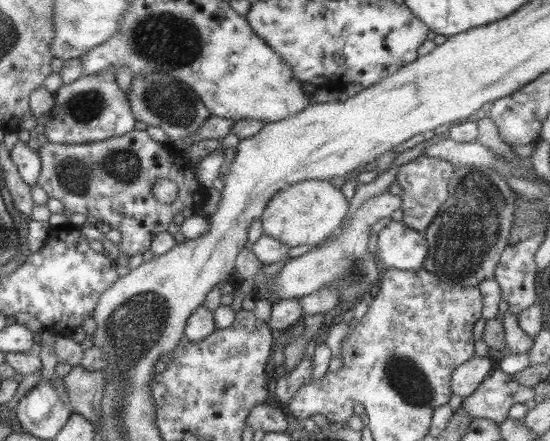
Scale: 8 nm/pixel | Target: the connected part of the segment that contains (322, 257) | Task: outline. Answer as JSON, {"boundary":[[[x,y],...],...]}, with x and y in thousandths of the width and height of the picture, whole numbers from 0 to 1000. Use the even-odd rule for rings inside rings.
{"boundary":[[[698,433],[691,442],[676,444],[658,458],[636,492],[636,501],[615,533],[542,583],[527,583],[520,590],[513,612],[500,626],[500,635],[487,649],[487,678],[491,689],[513,678],[538,678],[544,671],[556,671],[582,653],[611,653],[618,676],[618,689],[631,698],[640,698],[647,685],[656,680],[673,687],[687,658],[684,651],[687,626],[695,624],[696,608],[685,594],[676,574],[669,574],[669,526],[673,512],[687,503],[691,494],[705,494],[722,472],[729,472],[731,449],[727,442],[705,440]]]}

